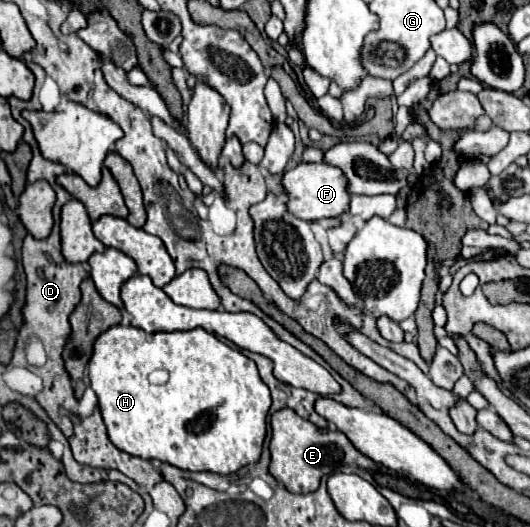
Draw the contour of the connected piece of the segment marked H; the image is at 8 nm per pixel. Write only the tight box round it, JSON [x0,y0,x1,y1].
[87,326,271,474]

